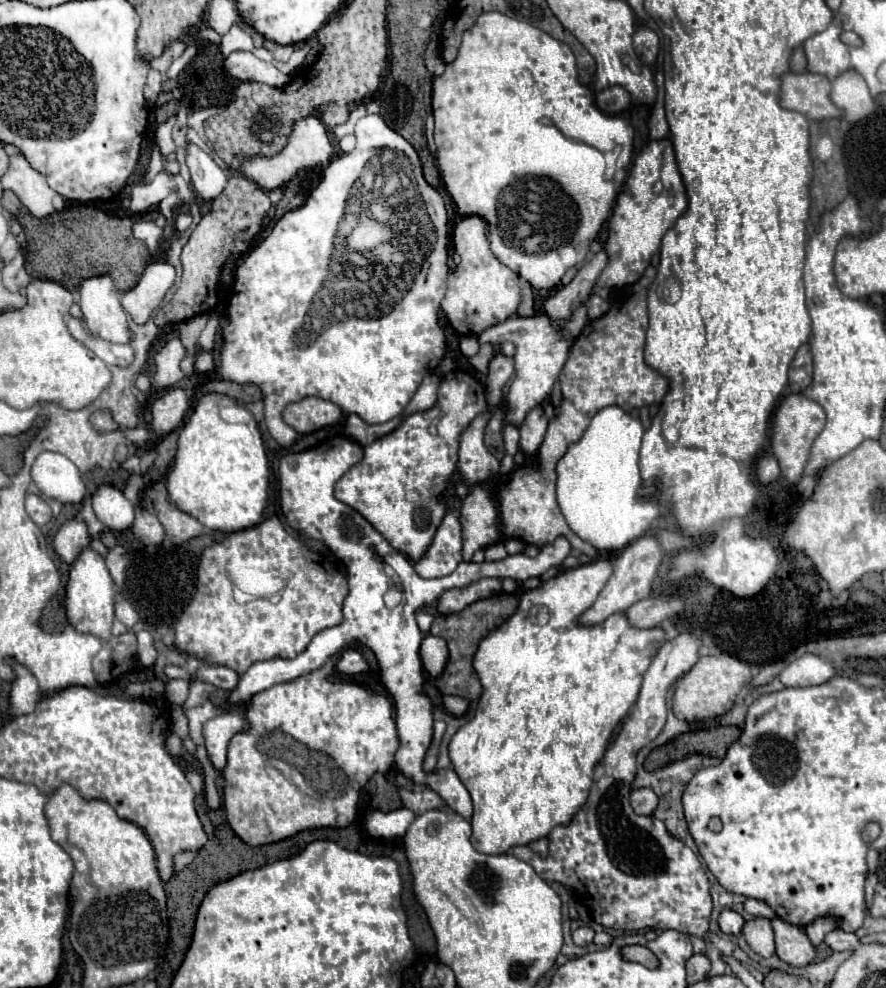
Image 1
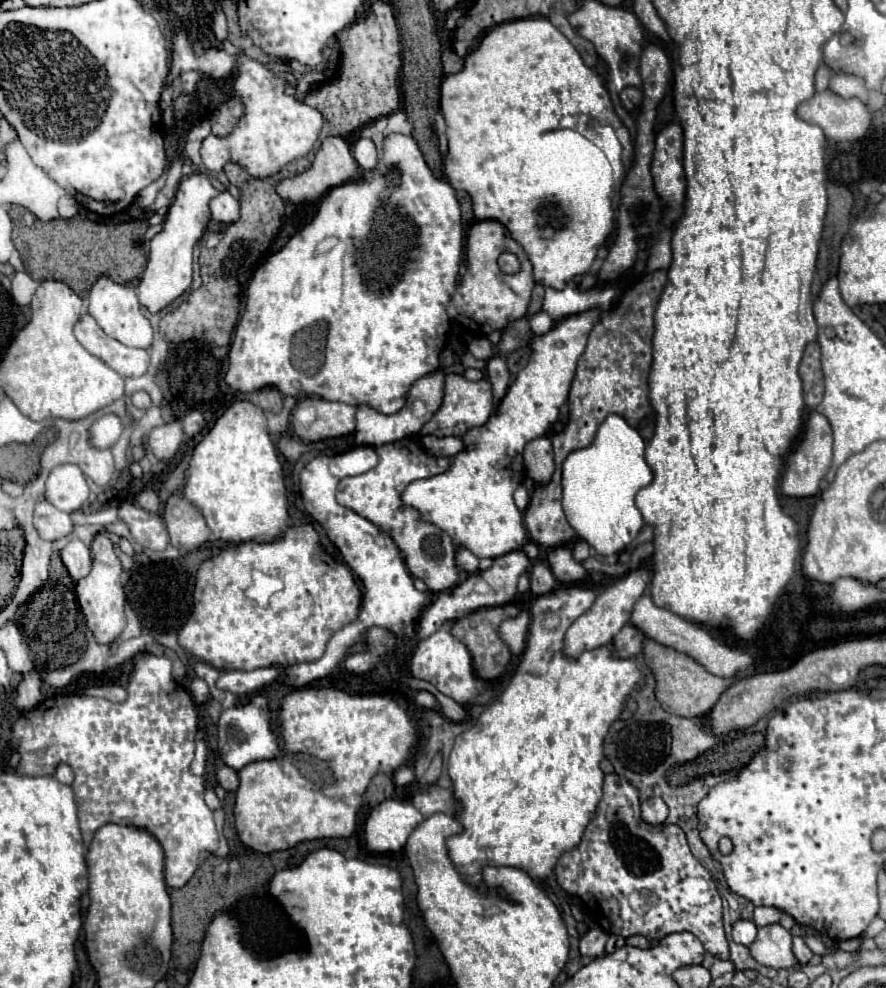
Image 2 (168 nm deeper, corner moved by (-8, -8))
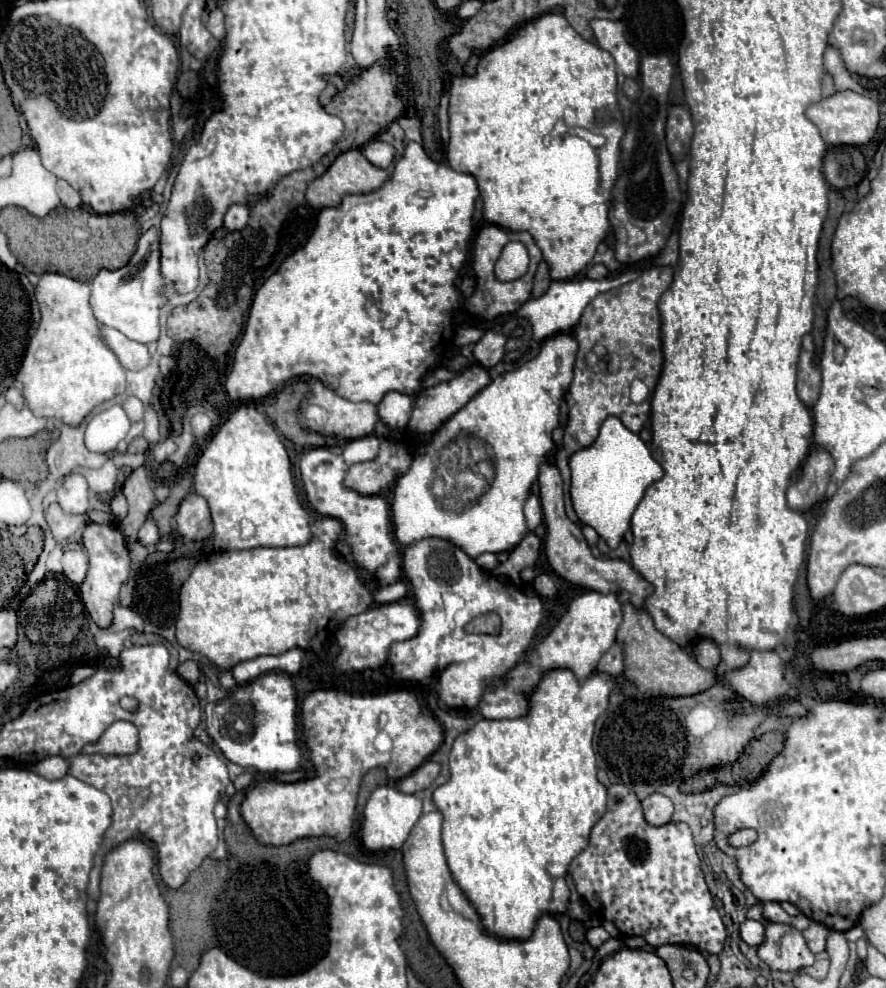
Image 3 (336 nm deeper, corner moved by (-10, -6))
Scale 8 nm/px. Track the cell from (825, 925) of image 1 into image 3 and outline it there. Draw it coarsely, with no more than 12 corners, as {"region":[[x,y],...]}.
{"region":[[766,924],[758,956],[772,970],[814,964],[802,932]]}

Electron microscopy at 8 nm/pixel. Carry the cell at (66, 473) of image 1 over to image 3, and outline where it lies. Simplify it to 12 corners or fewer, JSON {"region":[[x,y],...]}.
{"region":[[66,474],[58,486],[64,512],[88,512],[88,484],[82,474]]}

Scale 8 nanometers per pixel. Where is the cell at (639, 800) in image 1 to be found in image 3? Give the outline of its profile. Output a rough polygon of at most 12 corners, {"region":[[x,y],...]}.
{"region":[[650,794],[642,802],[644,818],[652,826],[672,820],[672,800]]}

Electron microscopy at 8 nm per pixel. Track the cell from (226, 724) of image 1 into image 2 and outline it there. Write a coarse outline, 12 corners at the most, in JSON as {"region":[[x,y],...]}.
{"region":[[268,698],[222,710],[218,752],[234,770],[282,756]]}

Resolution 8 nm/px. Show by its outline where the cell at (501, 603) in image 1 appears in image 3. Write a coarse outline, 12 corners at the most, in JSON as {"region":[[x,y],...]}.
{"region":[[482,614],[466,624],[466,632],[498,634],[500,616]]}

